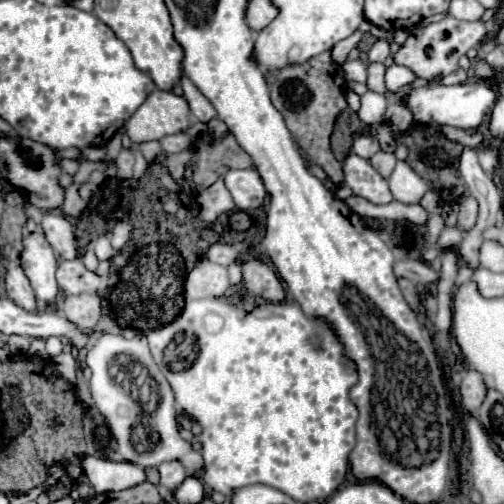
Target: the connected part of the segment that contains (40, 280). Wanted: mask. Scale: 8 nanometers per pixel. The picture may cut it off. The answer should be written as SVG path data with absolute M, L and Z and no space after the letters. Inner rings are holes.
M32 231L26 233L24 239L24 249L20 253L20 265L30 279L30 285L38 297L40 303L54 303L58 295L58 285L56 285L56 253L48 245L46 237L42 231Z

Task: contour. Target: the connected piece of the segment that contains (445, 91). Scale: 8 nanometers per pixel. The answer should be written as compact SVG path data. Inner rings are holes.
M490 81L460 83L460 85L452 85L452 87L446 87L446 85L422 85L420 89L418 89L418 87L412 87L410 93L406 95L406 107L408 107L408 111L412 113L412 117L414 117L416 123L426 123L426 125L430 125L430 123L440 123L440 125L454 125L454 127L462 127L462 129L478 129L478 125L484 121L484 117L488 115L488 109L490 109L494 103L496 103L496 87L494 87L494 83L490 83Z

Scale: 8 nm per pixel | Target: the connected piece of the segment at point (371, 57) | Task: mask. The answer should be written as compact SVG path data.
M380 39L380 41L376 41L376 43L372 45L372 49L368 51L368 61L370 61L370 63L374 63L374 61L380 61L380 63L382 63L388 55L390 55L388 41Z

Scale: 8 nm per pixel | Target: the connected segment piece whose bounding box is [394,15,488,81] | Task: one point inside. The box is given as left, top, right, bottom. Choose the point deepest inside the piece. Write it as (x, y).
(432, 51)

